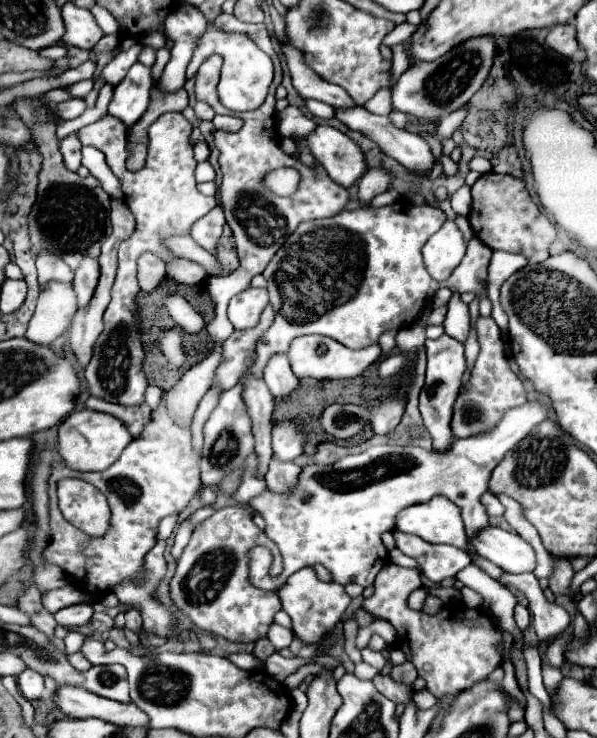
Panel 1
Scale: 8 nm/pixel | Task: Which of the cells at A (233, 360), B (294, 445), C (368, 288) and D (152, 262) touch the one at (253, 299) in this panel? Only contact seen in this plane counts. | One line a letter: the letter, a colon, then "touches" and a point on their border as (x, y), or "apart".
A: touches (257, 322)
B: apart
C: touches (268, 295)
D: apart

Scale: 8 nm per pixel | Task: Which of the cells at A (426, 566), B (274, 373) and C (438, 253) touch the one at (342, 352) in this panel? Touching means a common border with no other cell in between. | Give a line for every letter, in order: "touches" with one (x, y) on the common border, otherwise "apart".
A: apart
B: touches (290, 366)
C: apart

